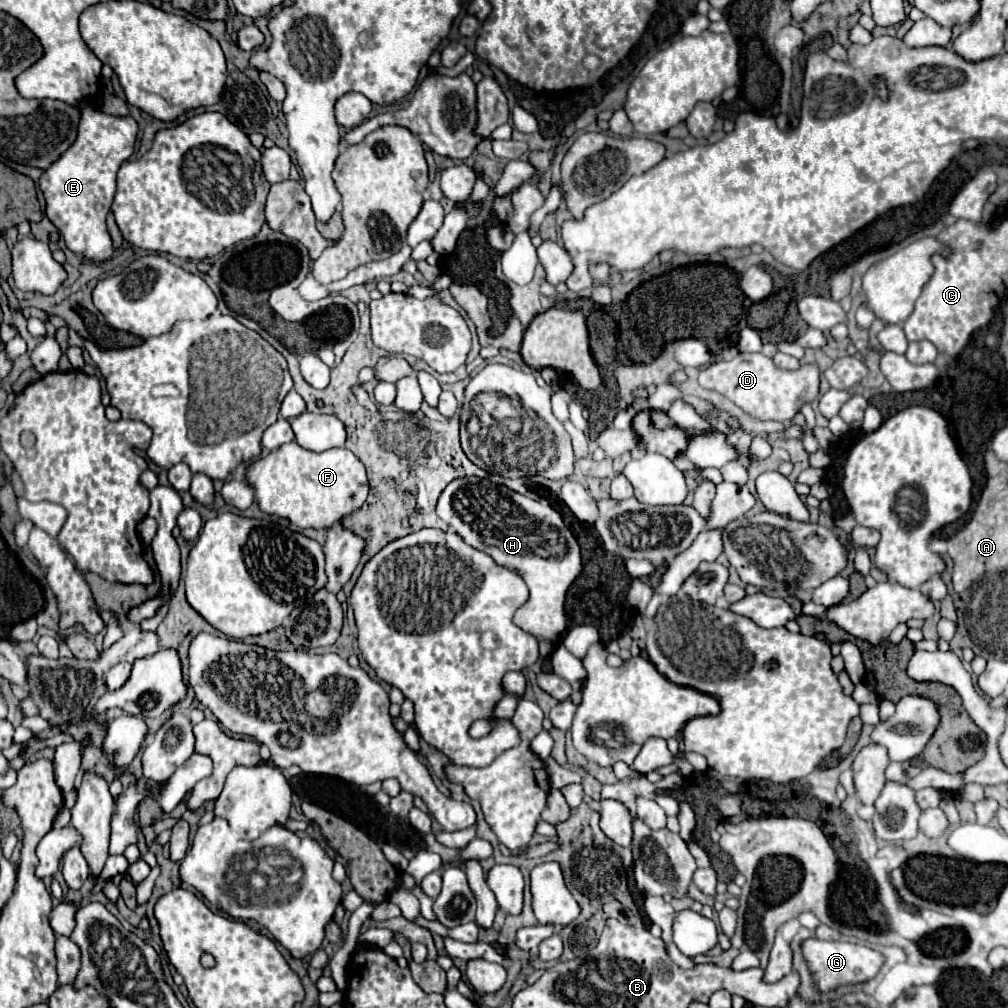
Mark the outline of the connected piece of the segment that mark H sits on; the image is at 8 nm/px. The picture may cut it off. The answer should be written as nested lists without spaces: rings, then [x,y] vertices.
[[[476,476],[452,480],[442,492],[436,512],[472,548],[486,552],[526,582],[530,596],[516,610],[514,624],[536,638],[558,642],[566,630],[566,592],[582,570],[580,546],[566,528],[560,512],[556,512],[548,500],[530,500],[506,486],[498,490],[490,480]]]

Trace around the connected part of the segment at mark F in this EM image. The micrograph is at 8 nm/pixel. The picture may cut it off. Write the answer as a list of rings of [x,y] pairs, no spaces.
[[[288,442],[264,458],[252,462],[246,470],[246,482],[254,488],[256,502],[262,512],[276,514],[290,520],[300,528],[330,528],[330,524],[344,520],[350,512],[358,510],[368,496],[368,480],[364,464],[348,448],[330,448],[324,452],[310,452],[300,448],[298,442]]]

